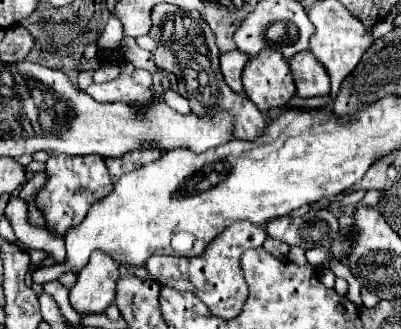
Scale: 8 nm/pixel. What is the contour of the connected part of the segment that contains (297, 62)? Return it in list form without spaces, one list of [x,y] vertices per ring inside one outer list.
[[[310,52],[294,56],[290,60],[290,68],[296,80],[296,90],[302,98],[326,96],[330,92],[330,76],[326,76],[322,62],[318,62]]]

